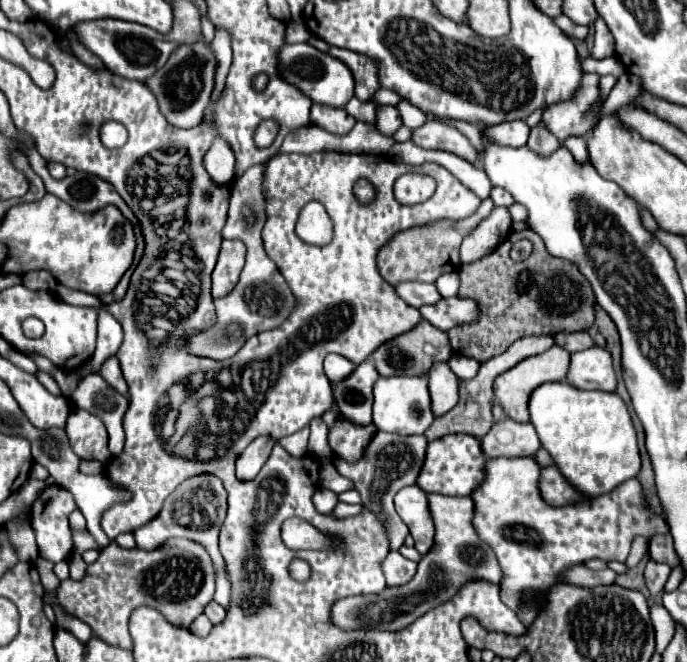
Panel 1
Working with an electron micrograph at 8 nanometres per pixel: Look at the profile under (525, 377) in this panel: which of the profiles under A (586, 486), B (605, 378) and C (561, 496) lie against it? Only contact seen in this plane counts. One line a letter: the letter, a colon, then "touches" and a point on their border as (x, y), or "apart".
A: touches (532, 392)
B: touches (568, 367)
C: apart

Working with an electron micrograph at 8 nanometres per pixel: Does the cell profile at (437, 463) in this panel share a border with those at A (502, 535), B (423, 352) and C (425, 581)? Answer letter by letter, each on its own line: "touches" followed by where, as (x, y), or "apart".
A: touches (482, 479)
B: apart
C: touches (448, 495)

